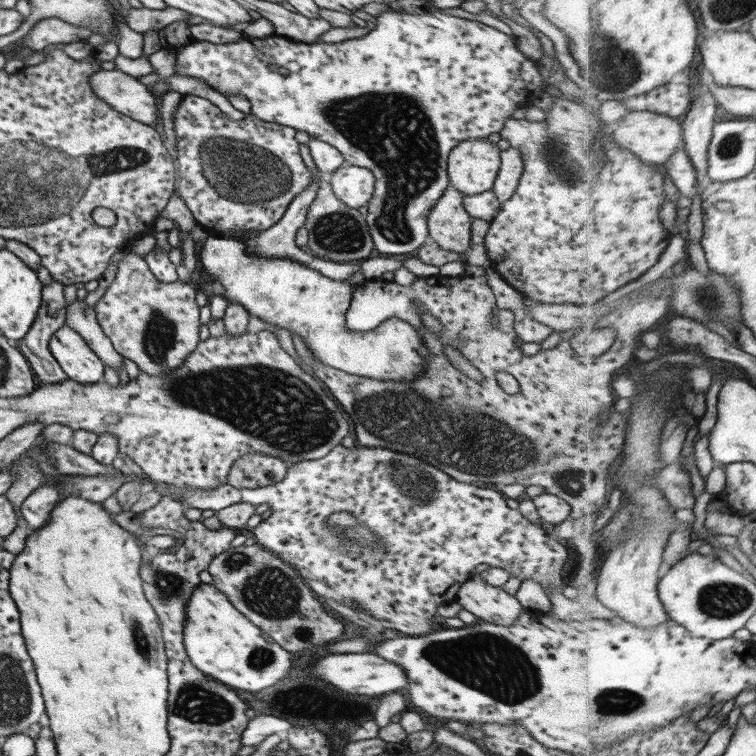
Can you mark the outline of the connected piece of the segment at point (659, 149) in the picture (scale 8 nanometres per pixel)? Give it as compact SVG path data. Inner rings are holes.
M630 111L612 128L615 140L626 149L632 150L646 163L667 165L679 148L686 148L685 127L672 116L650 111Z

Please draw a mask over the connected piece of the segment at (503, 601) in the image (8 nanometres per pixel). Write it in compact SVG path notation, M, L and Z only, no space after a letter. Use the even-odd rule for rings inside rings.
M476 573L459 588L456 601L478 619L502 626L516 623L523 613L523 606L514 595L506 593L502 587L488 584Z

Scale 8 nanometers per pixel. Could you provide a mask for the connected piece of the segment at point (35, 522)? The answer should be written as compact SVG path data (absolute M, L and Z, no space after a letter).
M39 486L19 506L19 512L30 528L35 531L45 525L50 511L56 506L61 496L61 491L53 486Z

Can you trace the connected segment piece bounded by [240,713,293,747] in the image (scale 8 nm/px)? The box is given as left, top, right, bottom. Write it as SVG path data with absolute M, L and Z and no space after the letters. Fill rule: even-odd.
M259 715L247 721L248 726L244 729L240 737L242 746L256 746L271 734L278 733L284 736L293 727L291 722L284 718L276 718L272 715Z

